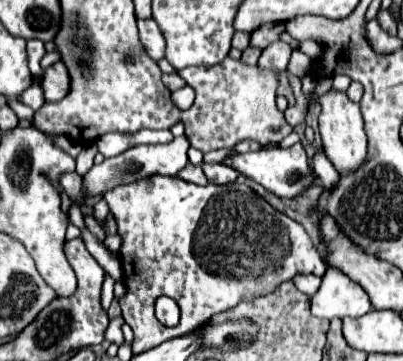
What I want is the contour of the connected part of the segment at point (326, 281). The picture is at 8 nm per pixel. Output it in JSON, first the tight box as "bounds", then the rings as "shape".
{"bounds":[310,269,372,319],"shape":[[[328,269],[322,277],[320,289],[310,301],[312,315],[322,319],[334,317],[362,317],[372,311],[366,291],[338,269]]]}

